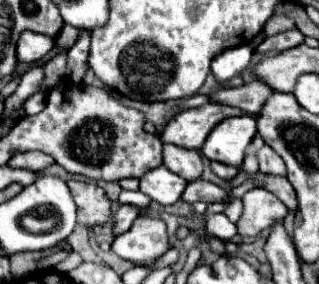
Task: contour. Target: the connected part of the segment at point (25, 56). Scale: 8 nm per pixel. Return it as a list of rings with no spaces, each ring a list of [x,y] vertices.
[[[23,31],[17,39],[17,61],[33,63],[45,57],[53,49],[53,45],[55,45],[53,37],[33,33],[33,31]]]

